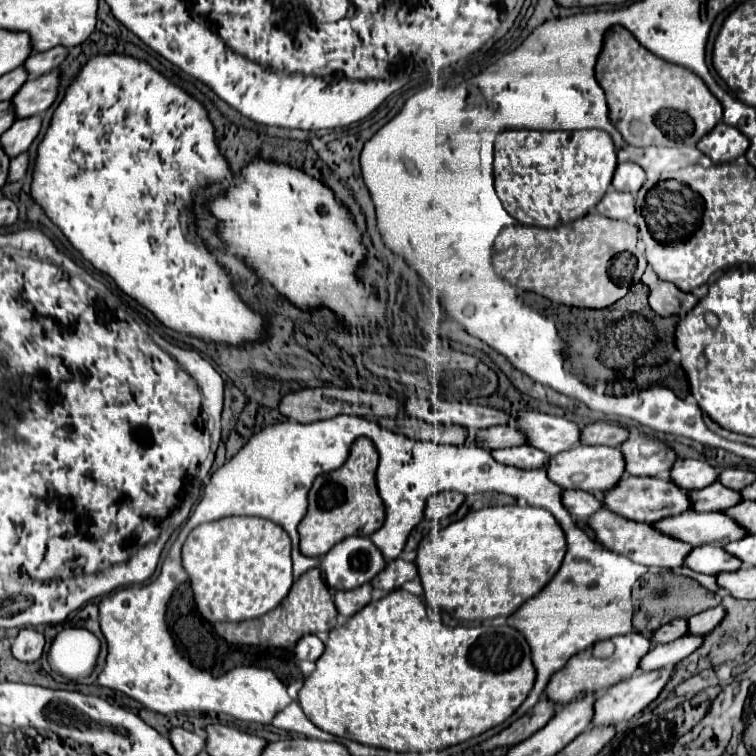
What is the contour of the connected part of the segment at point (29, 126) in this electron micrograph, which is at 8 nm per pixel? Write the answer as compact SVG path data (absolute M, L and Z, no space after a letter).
M31 116L31 118L19 118L3 136L1 136L1 146L3 150L13 158L19 152L27 152L33 140L41 132L41 116Z

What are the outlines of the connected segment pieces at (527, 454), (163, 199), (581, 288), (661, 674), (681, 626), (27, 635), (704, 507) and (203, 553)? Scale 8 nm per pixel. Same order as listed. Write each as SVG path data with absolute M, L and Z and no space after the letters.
M519 446L519 448L503 448L503 450L493 450L491 452L495 456L495 460L503 462L503 464L511 464L523 470L531 470L531 468L543 468L549 464L549 456L543 450L537 450L533 446Z
M109 54L109 56L93 56L83 70L79 72L77 80L69 86L63 102L57 106L51 126L43 138L43 142L39 144L37 150L37 166L35 166L35 174L33 174L33 184L31 184L31 196L35 198L37 204L41 204L41 208L47 212L47 216L63 230L63 234L69 238L69 242L85 256L85 260L89 260L97 270L109 274L117 286L137 298L147 310L151 310L157 320L161 324L165 324L167 328L173 328L177 332L185 332L189 336L197 336L205 342L221 342L221 344L241 344L245 340L261 340L263 338L263 330L265 330L265 318L255 314L251 308L247 308L237 292L231 286L231 278L227 276L227 272L223 272L219 268L219 264L213 260L213 256L201 248L195 246L193 242L189 242L183 234L183 226L181 226L181 212L187 209L187 206L193 202L193 188L195 186L203 186L207 182L219 182L223 176L229 174L227 162L225 158L219 154L217 144L215 144L215 136L213 136L213 126L207 118L205 108L191 98L187 92L183 92L181 88L177 88L175 84L171 84L163 74L159 74L157 70L153 70L149 64L135 60L131 56L119 56L119 54Z
M589 212L573 226L535 228L515 224L493 240L493 270L509 284L579 308L607 308L621 300L645 272L647 260L637 250L639 228Z
M675 666L653 671L639 669L629 680L615 684L615 688L609 688L597 698L593 724L619 724L633 718L661 694L673 672Z
M675 618L669 624L665 624L663 628L659 628L655 634L651 634L651 642L653 644L665 644L671 640L677 640L681 636L687 634L687 620L685 618Z
M33 628L19 630L17 638L11 644L11 652L19 662L37 662L43 654L43 648L45 648L45 638L41 632Z
M715 482L703 490L691 492L691 496L695 496L697 512L723 512L743 500L737 490L731 490L731 488L723 486L721 482Z
M227 516L197 526L183 544L183 568L191 578L197 608L209 622L259 618L279 606L293 584L291 538L275 522L257 516Z

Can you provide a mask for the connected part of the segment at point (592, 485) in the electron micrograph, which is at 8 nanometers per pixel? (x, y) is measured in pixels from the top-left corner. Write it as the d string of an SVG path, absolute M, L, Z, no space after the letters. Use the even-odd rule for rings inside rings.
M577 444L571 448L571 452L561 452L559 456L551 458L551 464L547 468L549 478L567 490L585 490L593 496L603 498L603 494L619 484L619 480L625 474L625 456L619 448L611 446L589 446L589 444Z

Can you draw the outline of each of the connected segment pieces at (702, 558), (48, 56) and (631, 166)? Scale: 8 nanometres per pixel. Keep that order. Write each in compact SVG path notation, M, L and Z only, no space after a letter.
M703 546L691 550L691 556L687 556L687 566L695 572L717 576L721 572L735 572L737 568L741 568L741 560L731 556L723 548Z
M63 46L51 48L49 52L33 52L31 58L27 58L25 68L27 72L31 72L31 78L37 78L41 74L47 74L59 68L67 56L69 56L69 48L63 48Z
M623 162L617 166L613 176L613 186L619 192L637 194L645 182L645 170L635 162Z

